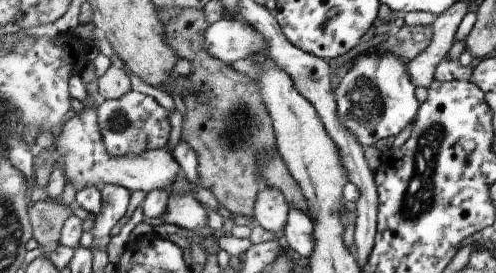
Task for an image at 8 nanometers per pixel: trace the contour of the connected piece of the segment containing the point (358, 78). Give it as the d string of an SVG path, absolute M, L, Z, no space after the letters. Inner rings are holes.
M369 49L357 55L342 71L341 82L335 90L337 107L343 127L354 137L354 140L366 149L373 146L378 140L386 137L395 137L414 119L418 110L418 103L414 97L412 83L406 70L406 62L389 52L377 52Z

